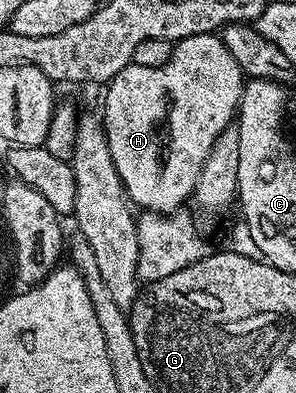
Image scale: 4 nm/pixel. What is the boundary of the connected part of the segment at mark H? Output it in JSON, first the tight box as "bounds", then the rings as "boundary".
{"bounds":[101,34,245,213],"boundary":[[[218,34],[194,35],[180,39],[178,43],[171,47],[171,56],[165,61],[165,65],[156,67],[136,67],[134,65],[121,69],[110,83],[106,84],[107,100],[103,103],[101,118],[103,129],[107,133],[109,141],[109,153],[113,157],[113,165],[123,182],[123,189],[127,192],[127,198],[136,208],[143,211],[158,211],[160,213],[170,213],[178,211],[184,206],[183,203],[192,198],[195,186],[197,185],[198,175],[201,173],[202,166],[205,165],[206,158],[209,157],[210,150],[213,149],[217,137],[227,126],[233,123],[239,110],[239,98],[243,96],[243,84],[245,76],[243,70],[233,61],[229,49],[225,49],[222,38]]]}

